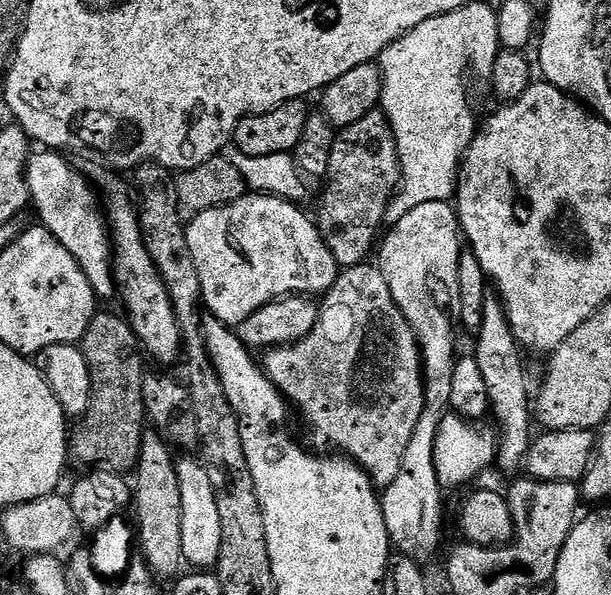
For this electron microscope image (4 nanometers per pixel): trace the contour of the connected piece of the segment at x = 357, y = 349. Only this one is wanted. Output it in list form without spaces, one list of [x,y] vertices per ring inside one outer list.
[[[374,111],[337,132],[334,151],[330,151],[326,184],[316,222],[331,254],[344,270],[334,287],[323,294],[320,318],[314,323],[314,331],[293,345],[278,345],[267,350],[262,357],[262,368],[289,406],[300,408],[317,450],[335,451],[355,461],[372,478],[373,485],[386,487],[398,479],[402,455],[406,455],[414,427],[418,427],[418,419],[422,419],[424,367],[420,360],[420,344],[410,323],[394,303],[388,280],[379,267],[348,269],[360,264],[371,249],[373,252],[388,204],[400,184],[400,156],[385,113]]]

